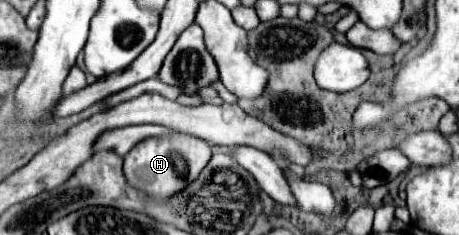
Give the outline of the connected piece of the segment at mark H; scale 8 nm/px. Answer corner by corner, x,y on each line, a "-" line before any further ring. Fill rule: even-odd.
169,134
169,136
155,136
145,138
133,146
123,158
123,172
131,186
147,194
155,194
159,198
169,198
183,190
189,182
193,182
201,170
211,160
211,148
205,140
189,136
189,134

